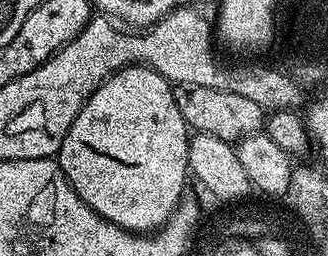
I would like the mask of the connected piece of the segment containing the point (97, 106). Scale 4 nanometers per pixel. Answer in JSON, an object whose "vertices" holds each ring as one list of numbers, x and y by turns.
{"vertices":[[125,66,122,70,117,70,106,78,105,83,97,89,95,93,83,104,79,116,71,124,67,136,63,136,63,144,55,156,55,161,65,174,65,179,71,184,71,188,78,194,84,202,92,208,101,218,106,218,109,222,114,222,117,226,122,226,130,232,156,232,169,221,173,211,177,209,182,201,181,193,185,190,185,178,190,177,189,172,189,139,191,131,186,126,183,116,179,112,179,104,175,104,173,86,163,75,155,72,149,66]]}

